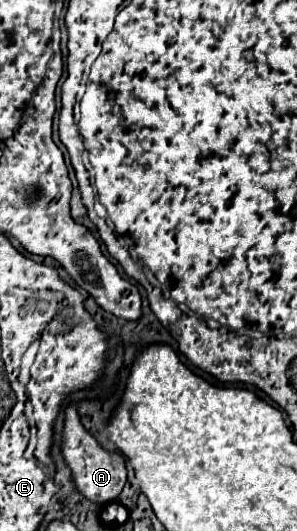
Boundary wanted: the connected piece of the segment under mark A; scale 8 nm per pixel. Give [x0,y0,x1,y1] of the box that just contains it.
[62,405,126,503]

